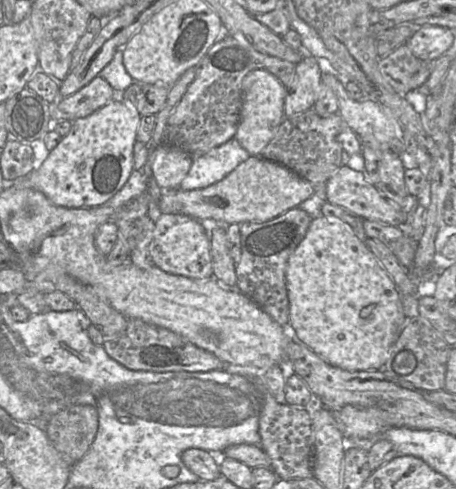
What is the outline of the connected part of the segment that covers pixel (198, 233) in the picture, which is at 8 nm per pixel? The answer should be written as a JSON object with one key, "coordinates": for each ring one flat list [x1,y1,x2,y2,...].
{"coordinates":[[161,213,154,222,149,251,153,265,164,272,190,279,212,277,212,259,207,231,200,221,189,216]]}

